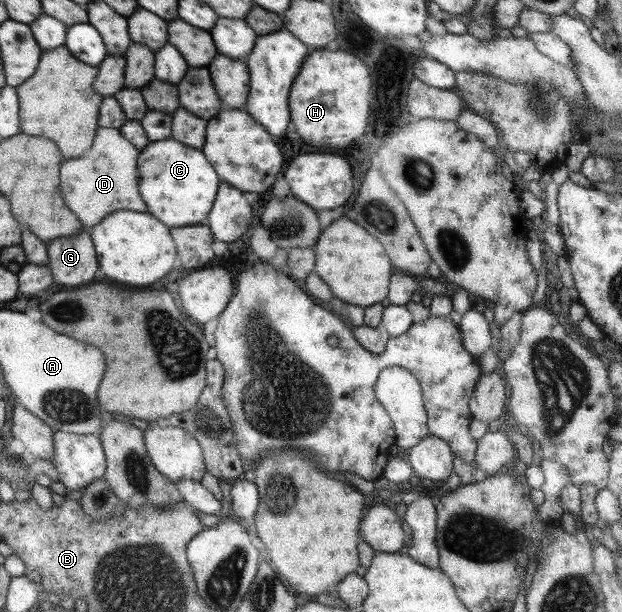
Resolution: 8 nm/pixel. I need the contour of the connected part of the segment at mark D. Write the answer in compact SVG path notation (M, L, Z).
M101 127L93 137L91 148L84 154L61 164L60 184L65 202L69 202L69 210L73 210L85 226L99 224L114 210L145 212L145 204L137 192L137 149L123 138L118 129Z

